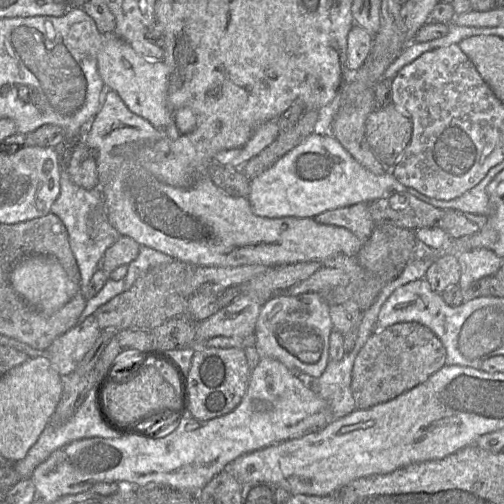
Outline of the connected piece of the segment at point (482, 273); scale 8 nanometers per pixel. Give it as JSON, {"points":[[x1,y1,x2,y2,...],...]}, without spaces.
{"points":[[476,248,456,255,460,266,461,290,467,289,473,282,493,276,501,267,503,258,487,248]]}

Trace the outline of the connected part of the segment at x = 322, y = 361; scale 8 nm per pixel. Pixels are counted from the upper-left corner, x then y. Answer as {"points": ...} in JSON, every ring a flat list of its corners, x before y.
{"points":[[307,292,296,296,278,296,261,307,254,330,256,347,267,357,283,363,307,381,318,379,329,362,329,337,334,329,329,305,322,294]]}

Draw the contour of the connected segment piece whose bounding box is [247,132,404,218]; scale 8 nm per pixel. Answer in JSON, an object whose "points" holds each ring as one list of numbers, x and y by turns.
{"points":[[312,133,287,152,274,165,250,180,247,199,254,214,268,218,314,218,327,210,350,206,360,202,372,202,392,191,402,191,402,185,388,170,376,175,358,163,331,134]]}

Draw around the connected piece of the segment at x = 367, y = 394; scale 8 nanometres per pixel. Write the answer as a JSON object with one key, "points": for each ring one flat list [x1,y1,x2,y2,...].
{"points":[[402,322,376,330,358,352,352,370,351,389,356,408,368,409,387,402,424,382,446,365,446,350,426,326]]}

